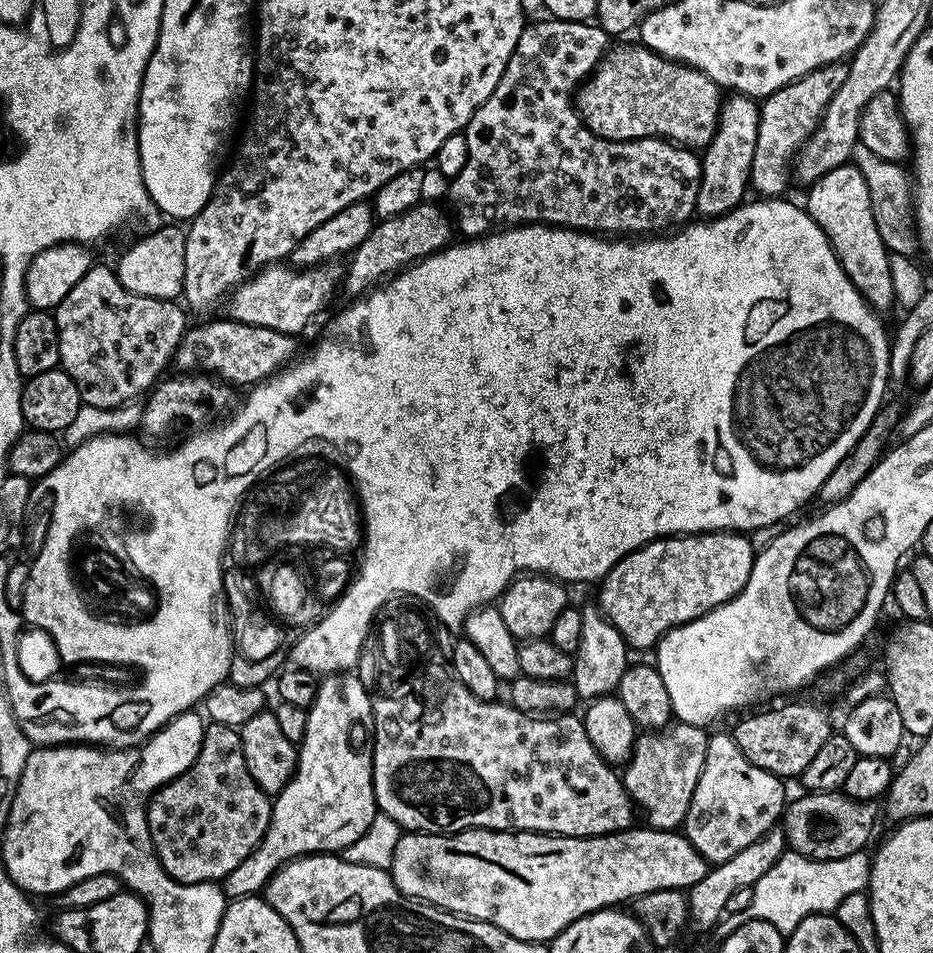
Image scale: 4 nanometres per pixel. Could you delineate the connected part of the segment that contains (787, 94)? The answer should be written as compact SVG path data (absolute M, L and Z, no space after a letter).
M837 62L834 64L824 64L821 68L815 68L814 70L810 70L806 75L802 78L798 78L794 82L790 82L786 86L782 86L775 92L774 94L770 94L769 96L763 97L762 103L760 104L760 121L758 122L758 144L754 146L754 160L752 162L752 179L750 181L750 188L753 193L757 197L760 198L780 198L785 195L784 192L788 188L788 176L790 180L790 169L793 167L796 151L804 145L810 138L810 134L815 130L818 126L818 122L822 118L822 114L826 110L826 106L830 106L830 98L834 98L834 94L838 94L838 90L842 90L842 86L846 82L846 78L848 77L848 65L844 62Z

